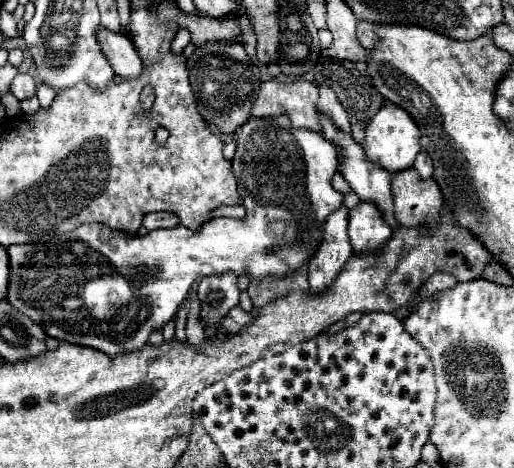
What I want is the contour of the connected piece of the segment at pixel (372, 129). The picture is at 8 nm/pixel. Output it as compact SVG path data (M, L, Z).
M385 105L367 123L361 147L365 149L365 155L371 163L377 163L379 167L383 167L389 173L399 173L399 171L413 167L413 161L415 161L417 153L421 151L419 137L421 137L421 133L419 133L417 125L411 121L409 113L405 113L403 109L397 109L397 105Z

